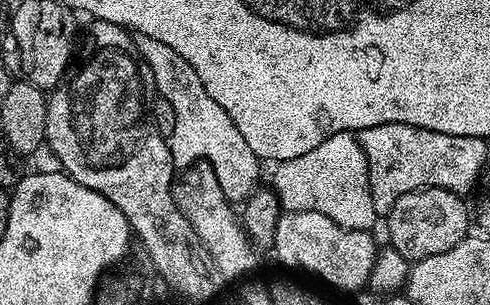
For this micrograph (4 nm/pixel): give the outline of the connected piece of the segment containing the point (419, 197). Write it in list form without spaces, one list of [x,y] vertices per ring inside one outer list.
[[[420,188],[411,194],[403,194],[403,198],[395,202],[395,206],[391,207],[387,215],[388,243],[395,250],[399,250],[399,254],[403,254],[403,258],[407,258],[410,262],[451,250],[471,232],[469,208],[461,200],[464,199],[458,193],[442,188]]]

